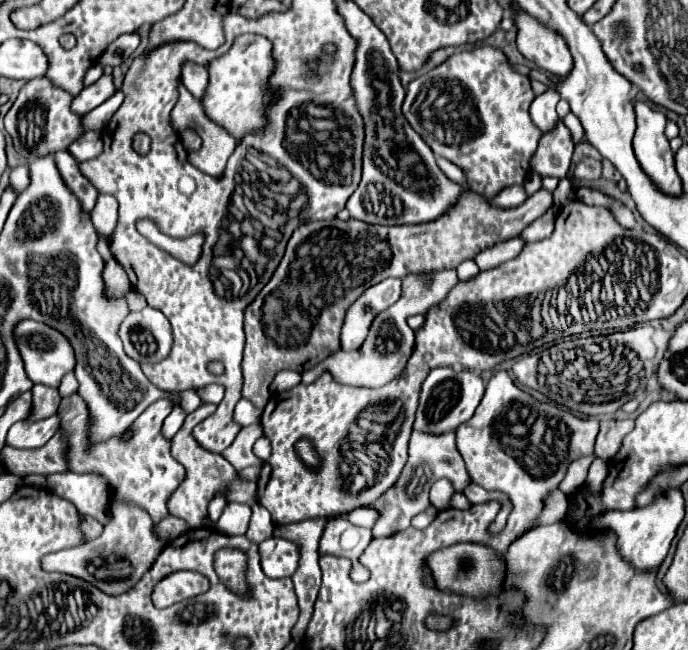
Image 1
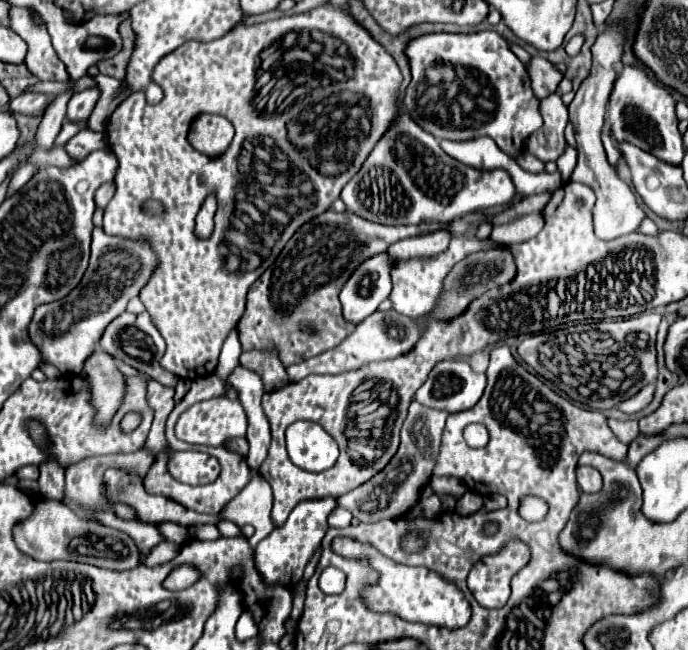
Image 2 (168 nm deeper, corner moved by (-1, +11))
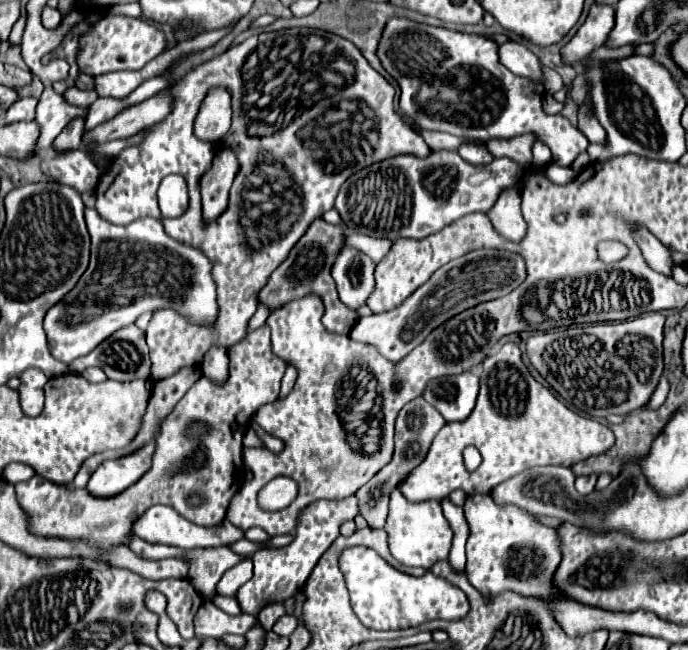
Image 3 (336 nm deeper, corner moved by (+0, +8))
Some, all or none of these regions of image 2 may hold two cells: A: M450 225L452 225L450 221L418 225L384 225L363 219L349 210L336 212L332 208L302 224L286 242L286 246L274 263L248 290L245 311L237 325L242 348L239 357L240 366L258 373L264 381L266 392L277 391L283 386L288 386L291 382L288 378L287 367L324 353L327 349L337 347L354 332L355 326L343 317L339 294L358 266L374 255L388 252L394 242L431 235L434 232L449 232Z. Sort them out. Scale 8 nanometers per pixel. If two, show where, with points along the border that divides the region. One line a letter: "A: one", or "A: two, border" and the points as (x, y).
A: two, border (242, 352), (252, 349), (273, 351), (286, 368)

